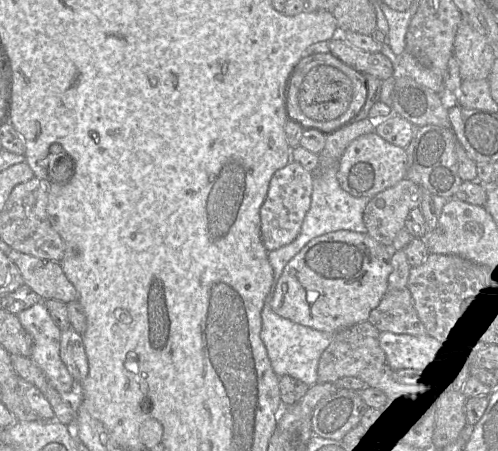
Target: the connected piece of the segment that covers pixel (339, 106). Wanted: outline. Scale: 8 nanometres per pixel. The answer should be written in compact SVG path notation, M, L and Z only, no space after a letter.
M329 65L313 67L304 77L298 91L302 113L317 121L330 121L348 109L353 85L347 75Z

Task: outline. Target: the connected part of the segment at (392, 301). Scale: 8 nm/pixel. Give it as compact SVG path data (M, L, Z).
M408 287L388 290L379 305L371 311L368 320L380 332L409 335L424 335L428 332L419 318Z

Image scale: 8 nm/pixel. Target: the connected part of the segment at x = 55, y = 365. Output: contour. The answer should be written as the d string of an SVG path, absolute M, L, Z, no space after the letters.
M40 301L17 314L19 321L32 338L30 359L44 372L49 383L63 396L70 398L72 404L80 403L80 385L69 373L60 357L61 330L53 322L45 304Z

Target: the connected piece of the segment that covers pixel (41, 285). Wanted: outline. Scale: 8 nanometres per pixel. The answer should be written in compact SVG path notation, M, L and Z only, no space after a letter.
M14 249L8 253L8 258L18 267L24 284L42 300L56 299L66 304L78 300L78 293L59 262L34 257Z

